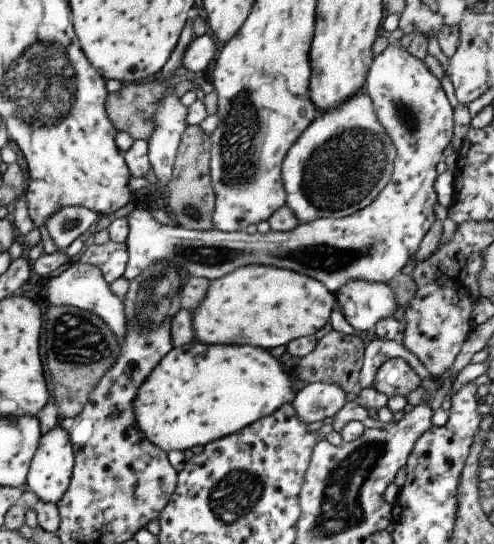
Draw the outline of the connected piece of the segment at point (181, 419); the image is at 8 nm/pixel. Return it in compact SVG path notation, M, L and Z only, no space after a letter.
M195 341L186 346L173 347L143 381L133 400L135 424L151 444L166 453L169 450L184 452L193 446L205 446L242 431L256 420L277 412L283 404L291 404L296 392L291 376L270 351L250 345L237 348Z

